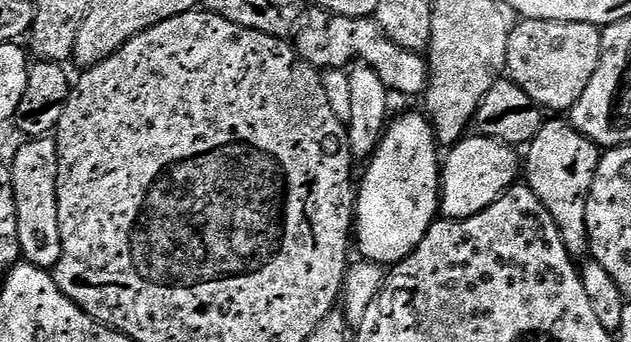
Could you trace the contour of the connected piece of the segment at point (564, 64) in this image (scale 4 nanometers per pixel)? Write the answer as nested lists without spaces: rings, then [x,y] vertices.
[[[520,19],[517,22],[517,25],[515,22],[508,30],[508,46],[506,47],[507,80],[514,82],[518,87],[522,87],[522,91],[526,91],[526,95],[530,95],[530,99],[534,99],[534,103],[538,103],[541,109],[545,111],[551,111],[551,109],[570,111],[576,106],[578,99],[582,99],[582,91],[586,91],[590,79],[594,79],[594,71],[598,71],[600,52],[602,51],[601,30],[591,23],[582,23],[581,21],[526,21]]]

